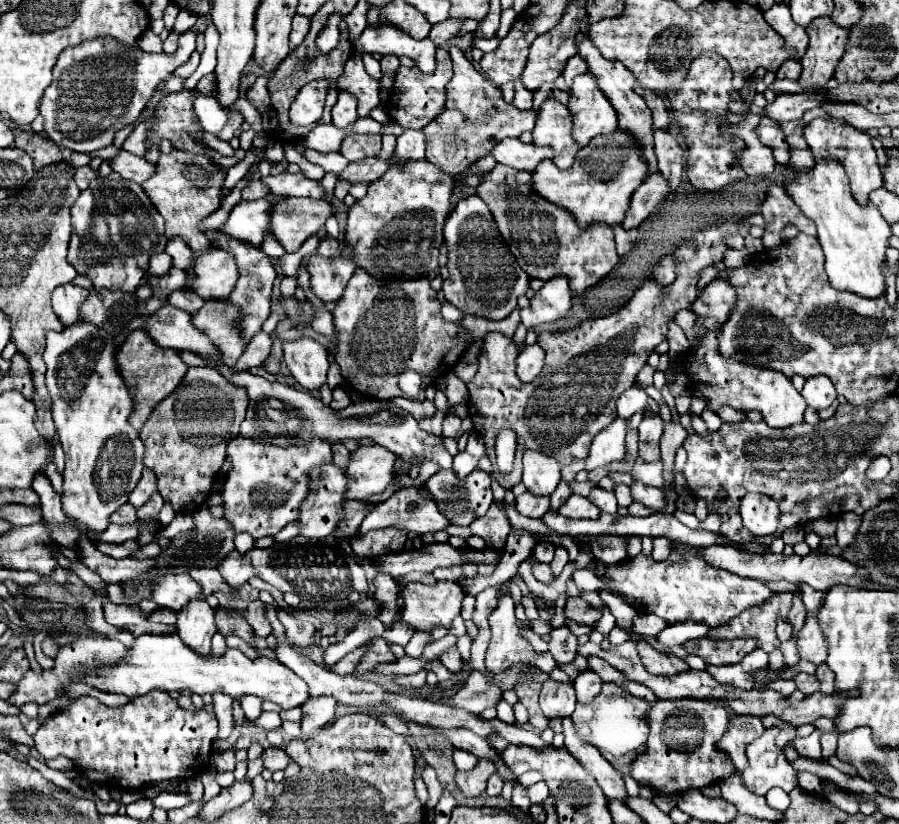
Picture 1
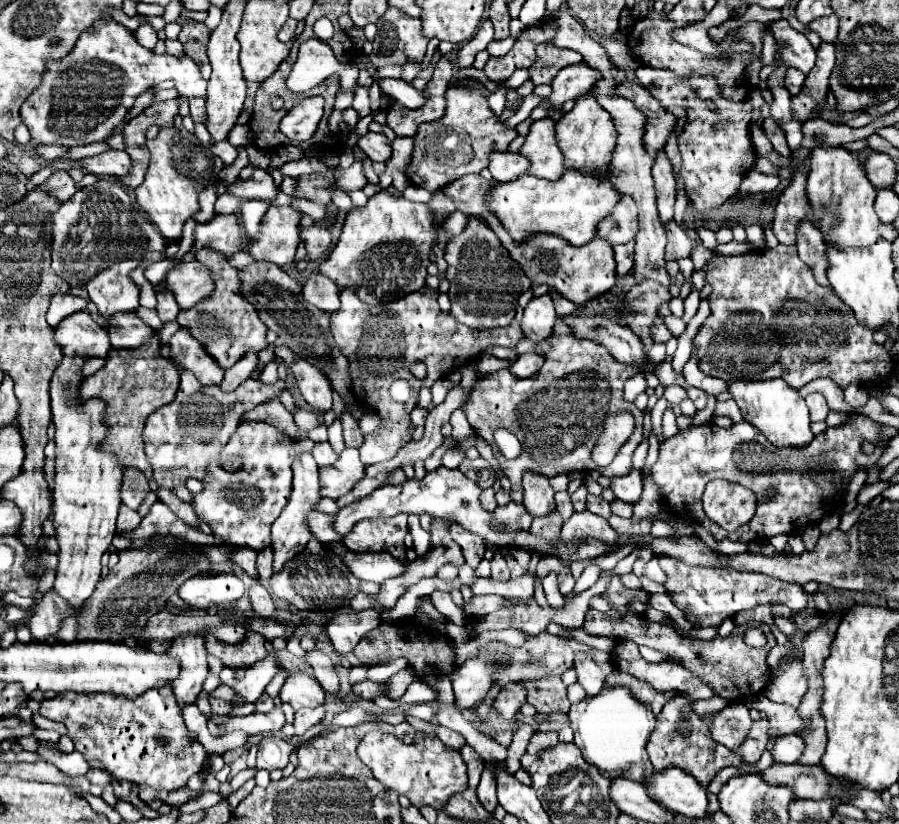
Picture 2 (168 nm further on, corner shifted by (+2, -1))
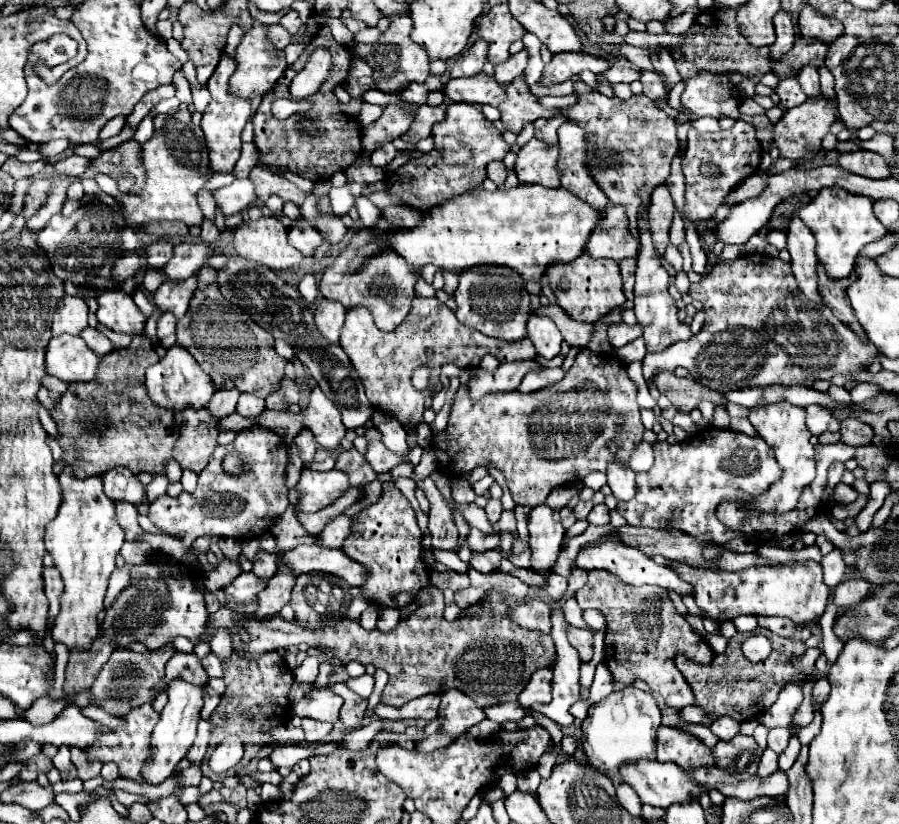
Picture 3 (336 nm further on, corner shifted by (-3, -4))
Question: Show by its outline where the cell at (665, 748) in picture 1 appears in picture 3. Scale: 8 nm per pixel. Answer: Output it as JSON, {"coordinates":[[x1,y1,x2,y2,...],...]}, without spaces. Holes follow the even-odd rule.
{"coordinates":[[658,727,656,737,658,761,680,763,686,771,696,771,700,767,714,767,716,759,710,747,706,747,698,737,678,729,678,727]]}

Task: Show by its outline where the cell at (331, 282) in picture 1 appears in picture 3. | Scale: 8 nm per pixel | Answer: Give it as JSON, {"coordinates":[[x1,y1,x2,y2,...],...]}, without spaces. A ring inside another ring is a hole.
{"coordinates":[[320,297,316,301,314,321,318,325,318,331,330,343,338,343,338,335,340,335,340,329,344,325,344,315,346,315,346,309,342,307,342,303,330,301,330,299,324,299,324,297]]}

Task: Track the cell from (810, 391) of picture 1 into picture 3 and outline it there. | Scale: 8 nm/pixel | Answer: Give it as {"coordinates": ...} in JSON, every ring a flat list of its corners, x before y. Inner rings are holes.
{"coordinates":[[810,405,806,407,806,413,806,425,812,435,820,435,824,431,840,431,840,419,834,417,826,407]]}

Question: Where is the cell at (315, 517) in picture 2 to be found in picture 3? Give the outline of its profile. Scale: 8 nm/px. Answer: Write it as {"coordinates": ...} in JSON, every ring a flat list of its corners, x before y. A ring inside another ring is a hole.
{"coordinates":[[290,509,272,525,272,533,276,535,278,545,284,547,286,551,300,543,316,543,318,541,318,535,310,535,302,527,302,523,292,515]]}

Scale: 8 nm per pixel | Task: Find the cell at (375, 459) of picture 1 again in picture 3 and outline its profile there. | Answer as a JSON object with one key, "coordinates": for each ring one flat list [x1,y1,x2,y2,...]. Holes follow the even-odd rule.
{"coordinates":[[304,469,298,487,302,491,302,497,298,499,300,509,304,513,314,513,318,509,332,505,338,497,342,497,350,489,350,479,344,471,338,469,326,473]]}

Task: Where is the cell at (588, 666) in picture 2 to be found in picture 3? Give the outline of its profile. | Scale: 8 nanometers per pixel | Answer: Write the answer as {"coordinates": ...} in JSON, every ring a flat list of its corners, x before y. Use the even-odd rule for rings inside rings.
{"coordinates":[[570,627,568,639,570,639,572,647,578,651,580,661,582,661,582,663,590,663,590,661,592,661,592,655,594,655,594,651,592,651,592,635,590,635,586,629]]}

